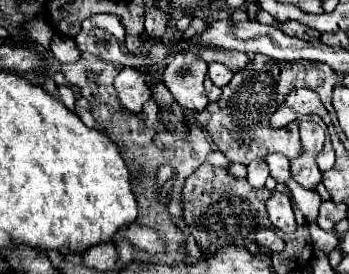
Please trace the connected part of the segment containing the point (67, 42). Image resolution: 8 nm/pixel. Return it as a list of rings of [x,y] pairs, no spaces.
[[[53,33],[51,53],[61,63],[73,63],[73,61],[77,61],[81,57],[81,51],[75,47],[75,41],[71,37],[59,35],[59,33]]]

